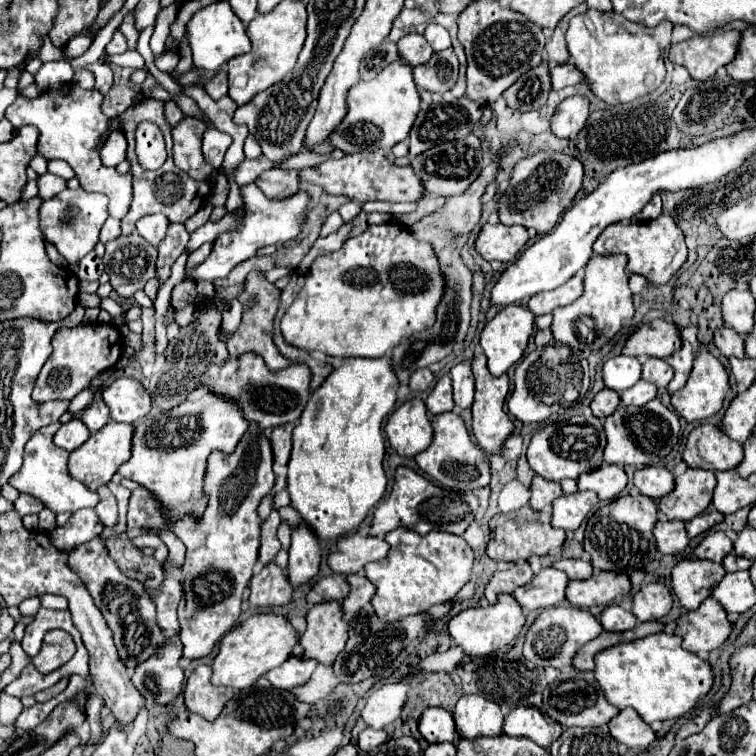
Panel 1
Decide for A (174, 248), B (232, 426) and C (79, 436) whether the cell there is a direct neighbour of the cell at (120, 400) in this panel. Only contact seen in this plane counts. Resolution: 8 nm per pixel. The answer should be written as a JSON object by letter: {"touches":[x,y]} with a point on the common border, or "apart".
{"A":"apart","B":{"touches":[141,419]},"C":"apart"}

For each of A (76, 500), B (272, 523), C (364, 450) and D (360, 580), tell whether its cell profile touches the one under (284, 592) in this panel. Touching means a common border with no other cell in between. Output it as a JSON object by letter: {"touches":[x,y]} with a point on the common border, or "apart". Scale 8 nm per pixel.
{"A":"apart","B":{"touches":[265,564]},"C":{"touches":[288,580]},"D":"apart"}

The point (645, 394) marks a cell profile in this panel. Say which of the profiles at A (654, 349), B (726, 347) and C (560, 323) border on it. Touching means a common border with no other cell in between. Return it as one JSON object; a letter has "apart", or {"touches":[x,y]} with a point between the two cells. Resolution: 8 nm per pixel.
{"A":"apart","B":"apart","C":"apart"}

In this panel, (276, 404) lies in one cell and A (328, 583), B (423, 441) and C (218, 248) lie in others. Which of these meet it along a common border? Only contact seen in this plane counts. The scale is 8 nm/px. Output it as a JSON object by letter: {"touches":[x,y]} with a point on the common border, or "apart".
{"A":"apart","B":"apart","C":"apart"}

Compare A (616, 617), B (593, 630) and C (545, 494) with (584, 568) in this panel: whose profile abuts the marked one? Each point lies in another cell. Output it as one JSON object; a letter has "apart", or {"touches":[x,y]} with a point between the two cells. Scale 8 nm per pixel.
{"A":"apart","B":"apart","C":"apart"}

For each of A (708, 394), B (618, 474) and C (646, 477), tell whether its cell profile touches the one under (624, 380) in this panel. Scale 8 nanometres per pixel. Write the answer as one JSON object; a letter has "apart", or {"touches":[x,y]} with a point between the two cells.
{"A":"apart","B":"apart","C":"apart"}

